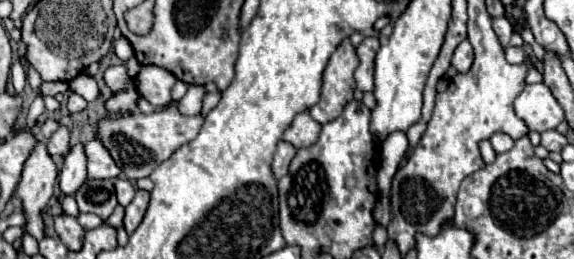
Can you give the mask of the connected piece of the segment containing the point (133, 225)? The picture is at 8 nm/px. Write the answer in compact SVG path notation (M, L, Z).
M136 190L136 196L134 196L134 200L126 206L126 216L124 216L124 228L126 228L128 234L132 234L132 232L140 226L144 214L146 214L148 204L150 204L150 192L146 192L146 190Z

